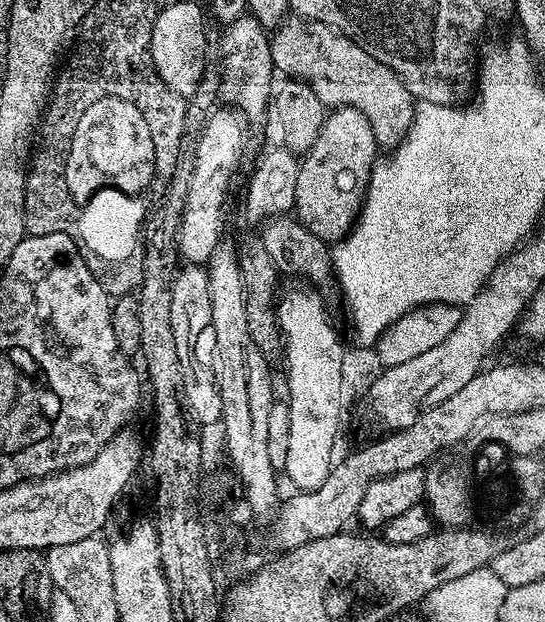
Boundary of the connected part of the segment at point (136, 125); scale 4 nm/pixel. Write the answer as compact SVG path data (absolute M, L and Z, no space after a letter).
M112 95L102 97L102 101L94 101L75 130L68 175L72 175L69 191L78 205L85 204L104 187L116 187L132 195L147 192L153 186L156 171L152 168L152 139L148 139L148 126L142 113L138 113L138 109L122 97Z

